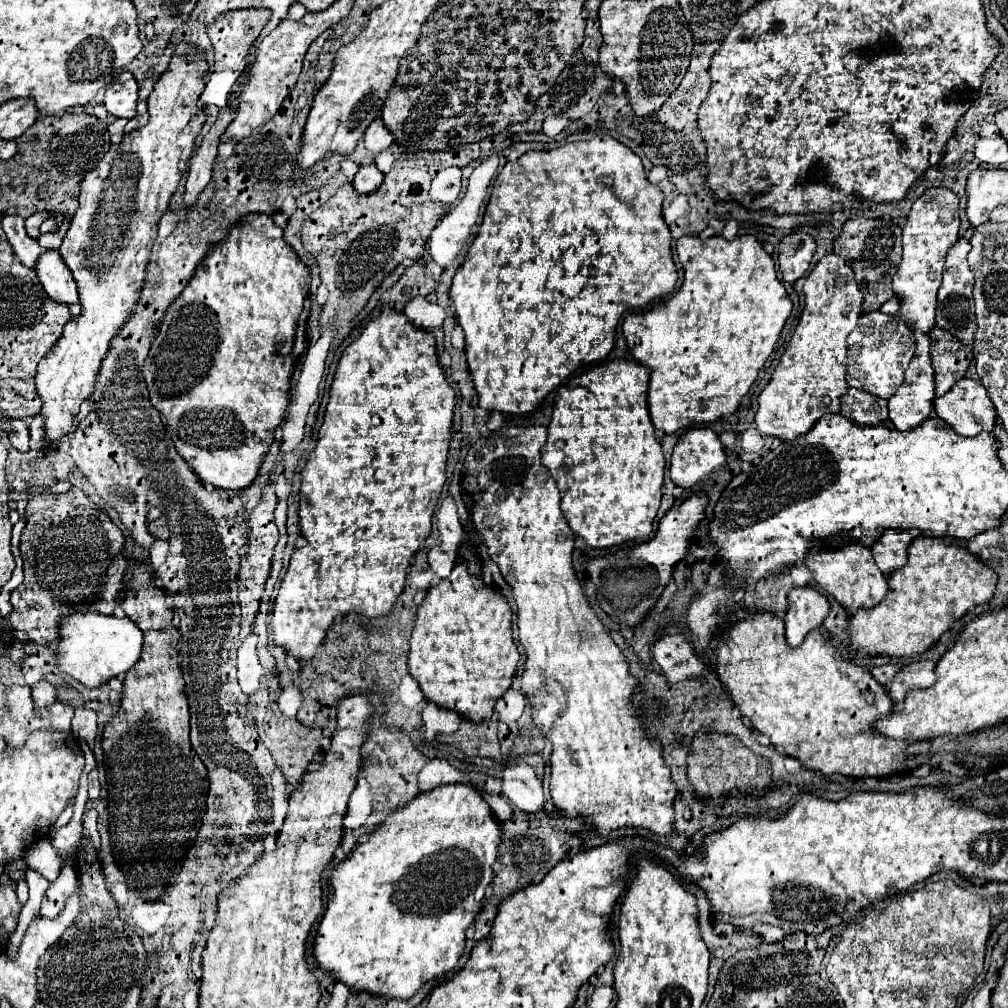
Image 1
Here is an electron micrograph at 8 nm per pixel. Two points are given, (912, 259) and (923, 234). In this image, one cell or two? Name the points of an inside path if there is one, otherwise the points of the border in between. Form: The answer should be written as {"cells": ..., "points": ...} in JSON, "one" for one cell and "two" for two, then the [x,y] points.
{"cells":"one","points":[[919,244]]}

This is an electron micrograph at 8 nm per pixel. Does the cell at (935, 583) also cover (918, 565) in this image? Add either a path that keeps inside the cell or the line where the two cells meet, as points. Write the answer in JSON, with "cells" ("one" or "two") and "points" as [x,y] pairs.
{"cells":"one","points":[[933,585]]}

